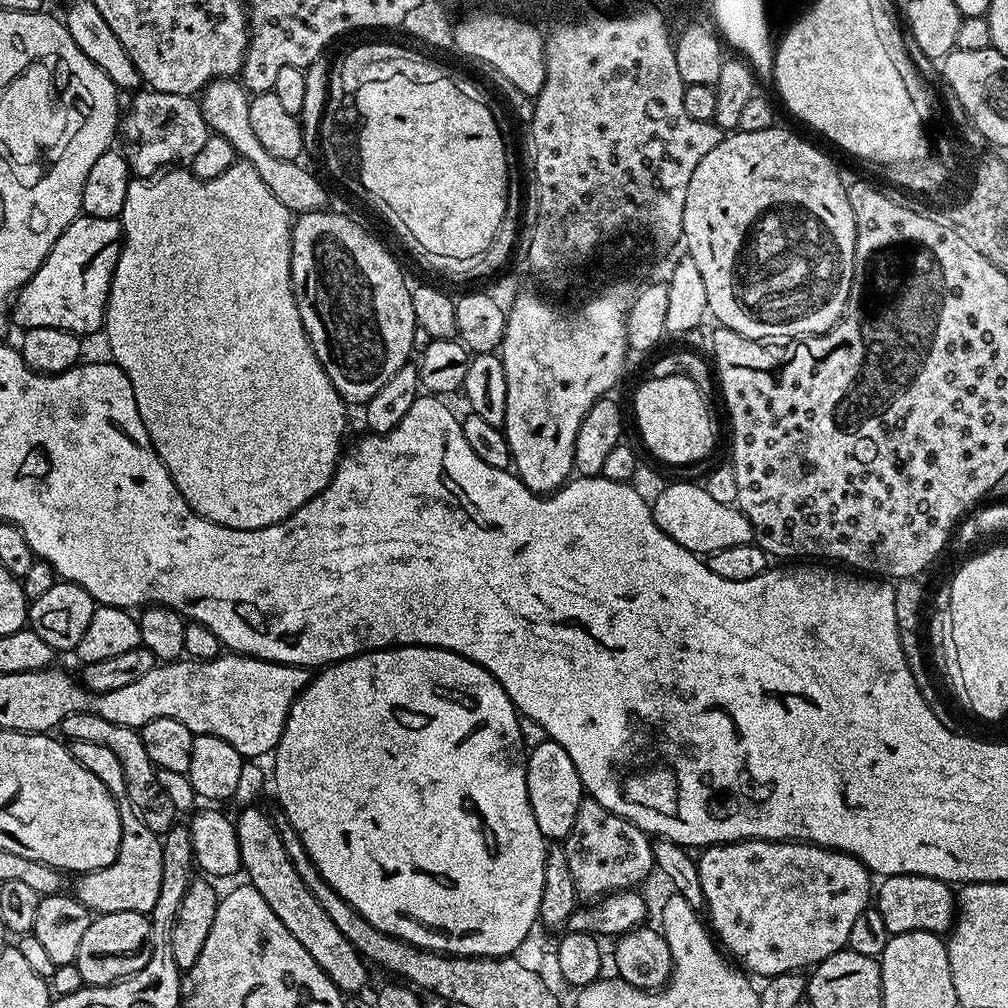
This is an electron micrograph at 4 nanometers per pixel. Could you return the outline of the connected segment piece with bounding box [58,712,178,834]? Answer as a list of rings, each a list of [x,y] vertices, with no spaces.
[[[75,712],[66,714],[66,718],[62,718],[58,732],[65,741],[102,742],[102,746],[110,746],[110,750],[114,750],[114,754],[118,754],[118,762],[122,762],[130,802],[142,818],[142,822],[146,822],[146,826],[150,826],[150,830],[163,834],[177,823],[178,811],[170,800],[170,794],[158,784],[157,767],[152,763],[150,754],[146,754],[146,746],[142,746],[142,738],[137,729],[127,728],[118,722],[107,721],[106,718],[93,712]]]

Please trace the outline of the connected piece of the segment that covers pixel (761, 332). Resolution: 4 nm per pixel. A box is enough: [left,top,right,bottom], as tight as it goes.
[683,126,856,342]

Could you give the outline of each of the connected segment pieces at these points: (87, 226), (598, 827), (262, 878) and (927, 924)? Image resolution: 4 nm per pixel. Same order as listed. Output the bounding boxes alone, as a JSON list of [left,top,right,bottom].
[[10,216,121,338],[562,798,654,898],[235,806,369,994],[874,876,958,934]]

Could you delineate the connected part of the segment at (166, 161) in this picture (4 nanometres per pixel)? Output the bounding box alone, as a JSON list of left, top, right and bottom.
[122,88,210,179]

